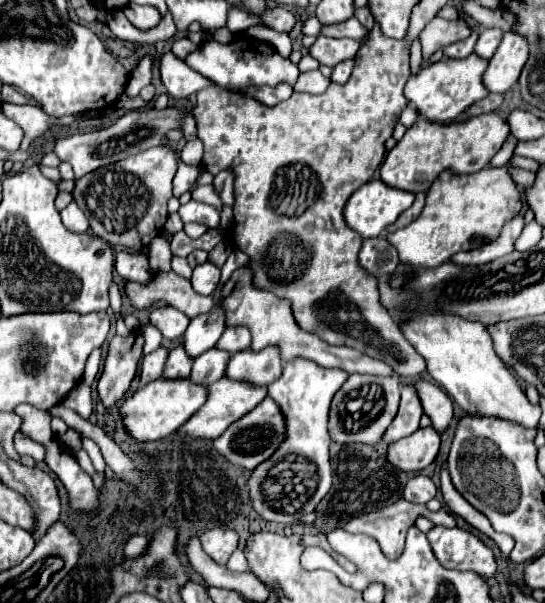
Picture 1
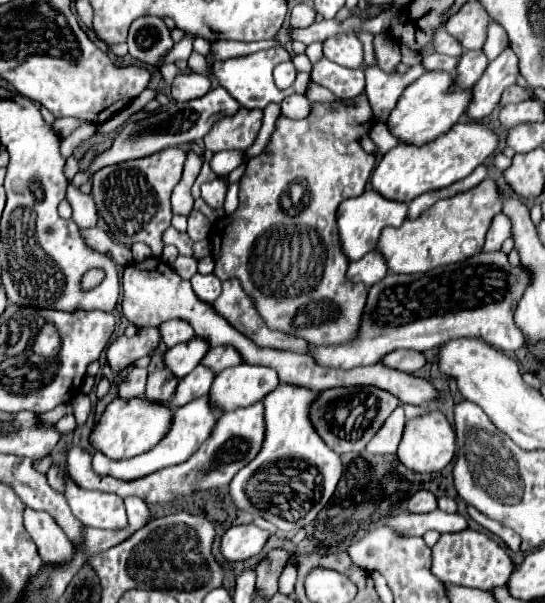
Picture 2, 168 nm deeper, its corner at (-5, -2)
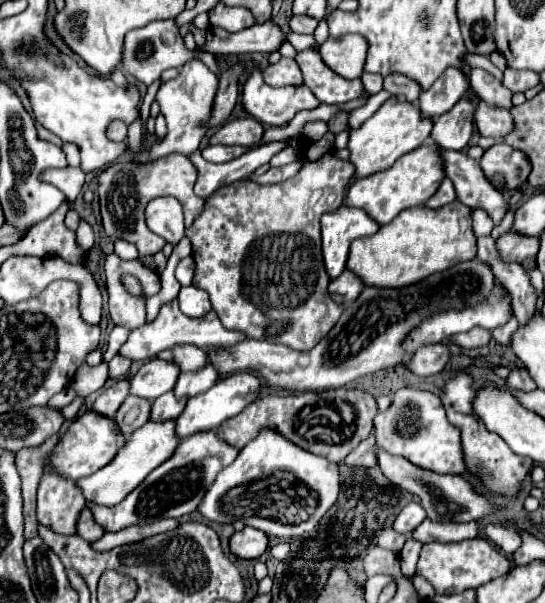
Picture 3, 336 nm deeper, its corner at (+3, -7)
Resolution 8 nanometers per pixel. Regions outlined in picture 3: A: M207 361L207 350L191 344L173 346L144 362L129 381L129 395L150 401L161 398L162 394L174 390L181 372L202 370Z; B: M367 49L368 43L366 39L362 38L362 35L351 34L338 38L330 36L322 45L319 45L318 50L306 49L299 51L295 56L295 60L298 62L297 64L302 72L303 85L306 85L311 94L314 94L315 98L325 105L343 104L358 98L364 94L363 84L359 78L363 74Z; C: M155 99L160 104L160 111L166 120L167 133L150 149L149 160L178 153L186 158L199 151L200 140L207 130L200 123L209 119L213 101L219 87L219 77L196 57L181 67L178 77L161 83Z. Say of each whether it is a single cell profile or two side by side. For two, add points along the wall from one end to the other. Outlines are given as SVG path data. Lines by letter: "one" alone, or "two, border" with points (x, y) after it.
A: two, border (157, 357), (174, 361), (181, 371)
B: two, border (318, 50), (321, 60), (335, 72), (345, 78), (358, 78)
C: one

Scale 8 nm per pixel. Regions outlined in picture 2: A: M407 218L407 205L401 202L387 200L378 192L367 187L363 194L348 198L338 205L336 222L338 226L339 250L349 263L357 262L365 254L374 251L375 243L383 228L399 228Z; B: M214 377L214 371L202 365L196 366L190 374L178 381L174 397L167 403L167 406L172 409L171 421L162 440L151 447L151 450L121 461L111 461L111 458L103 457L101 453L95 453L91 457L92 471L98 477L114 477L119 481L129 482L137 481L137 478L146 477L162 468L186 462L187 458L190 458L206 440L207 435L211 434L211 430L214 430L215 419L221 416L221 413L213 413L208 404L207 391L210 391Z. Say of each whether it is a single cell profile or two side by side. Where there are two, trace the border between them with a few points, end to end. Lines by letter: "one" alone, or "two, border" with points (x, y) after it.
A: one
B: two, border (206, 395), (196, 397), (172, 410)

